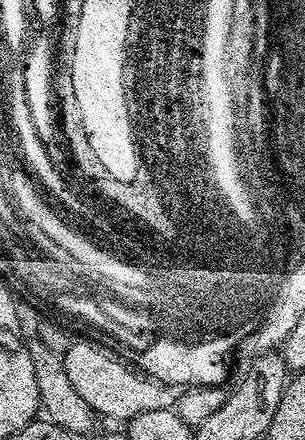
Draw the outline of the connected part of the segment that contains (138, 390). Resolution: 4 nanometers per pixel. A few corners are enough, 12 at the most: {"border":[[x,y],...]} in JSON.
{"border":[[90,341],[62,355],[95,414],[121,423],[174,409],[175,386],[153,381]]}

